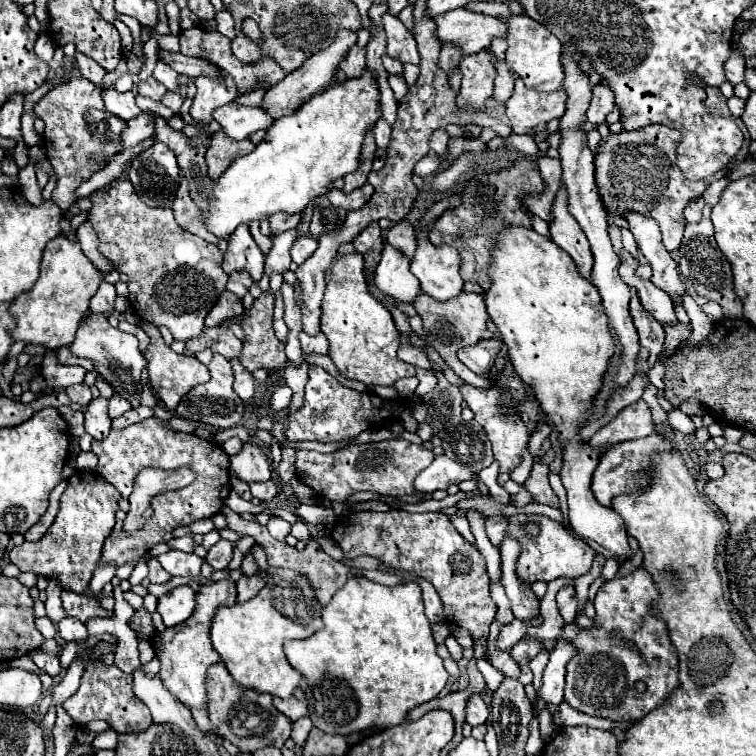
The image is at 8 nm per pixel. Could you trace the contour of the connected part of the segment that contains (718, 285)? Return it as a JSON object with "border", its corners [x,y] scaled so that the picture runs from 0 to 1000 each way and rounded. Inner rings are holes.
{"border":[[[929,290],[926,295],[907,298],[899,335],[902,335],[902,343],[899,343],[897,353],[899,353],[899,361],[907,372],[907,377],[918,388],[923,388],[939,398],[947,398],[955,406],[958,419],[979,422],[981,419],[981,398],[976,396],[976,390],[968,382],[968,356],[944,319],[944,300],[942,300],[939,290]]]}

